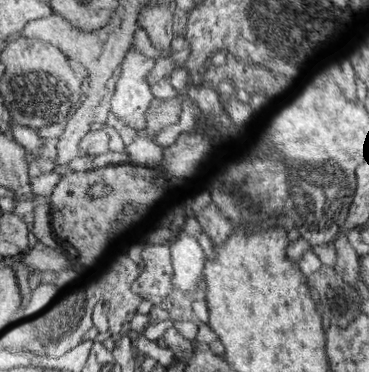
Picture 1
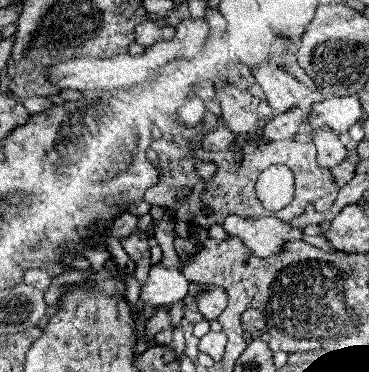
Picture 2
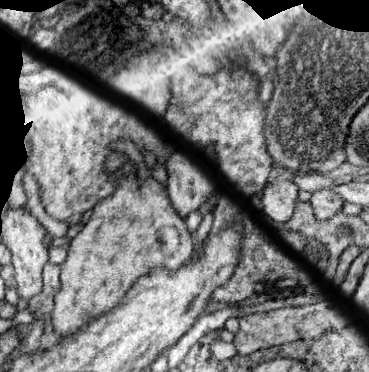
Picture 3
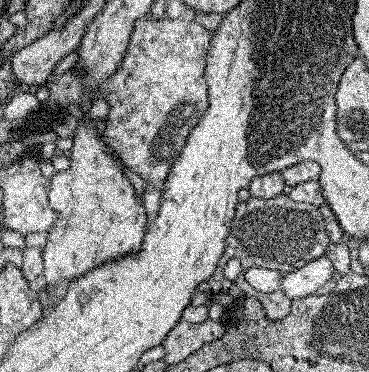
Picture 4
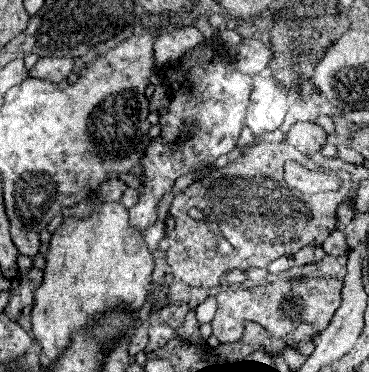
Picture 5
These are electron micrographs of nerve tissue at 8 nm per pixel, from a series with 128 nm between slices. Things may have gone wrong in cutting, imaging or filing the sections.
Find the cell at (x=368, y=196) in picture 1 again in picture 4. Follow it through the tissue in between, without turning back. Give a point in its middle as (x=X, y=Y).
(x=13, y=308)

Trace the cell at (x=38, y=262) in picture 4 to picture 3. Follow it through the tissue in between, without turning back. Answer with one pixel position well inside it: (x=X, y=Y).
(x=51, y=273)

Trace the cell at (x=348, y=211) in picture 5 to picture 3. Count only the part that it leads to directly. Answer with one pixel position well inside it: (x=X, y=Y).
(x=351, y=254)

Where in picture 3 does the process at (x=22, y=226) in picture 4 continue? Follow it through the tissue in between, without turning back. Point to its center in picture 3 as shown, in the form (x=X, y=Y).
(x=73, y=133)

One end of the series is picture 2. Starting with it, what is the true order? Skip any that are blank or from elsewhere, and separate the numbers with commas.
2, 1, 5, 3, 4

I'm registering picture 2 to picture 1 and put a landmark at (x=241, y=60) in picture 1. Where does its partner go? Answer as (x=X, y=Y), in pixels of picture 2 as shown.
(x=124, y=56)

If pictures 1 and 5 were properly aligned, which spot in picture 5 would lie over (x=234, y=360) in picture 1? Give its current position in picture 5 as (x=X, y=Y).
(x=120, y=365)

